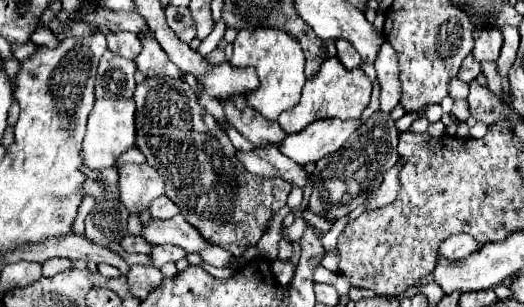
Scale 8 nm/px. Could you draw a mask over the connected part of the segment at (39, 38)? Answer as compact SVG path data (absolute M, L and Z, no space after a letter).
M39 19L39 23L37 23L37 27L35 27L35 35L31 35L31 39L29 41L33 41L35 45L47 45L47 47L57 47L59 45L59 41L55 39L55 35L51 33L51 29L47 29L43 23L41 23L41 19Z

